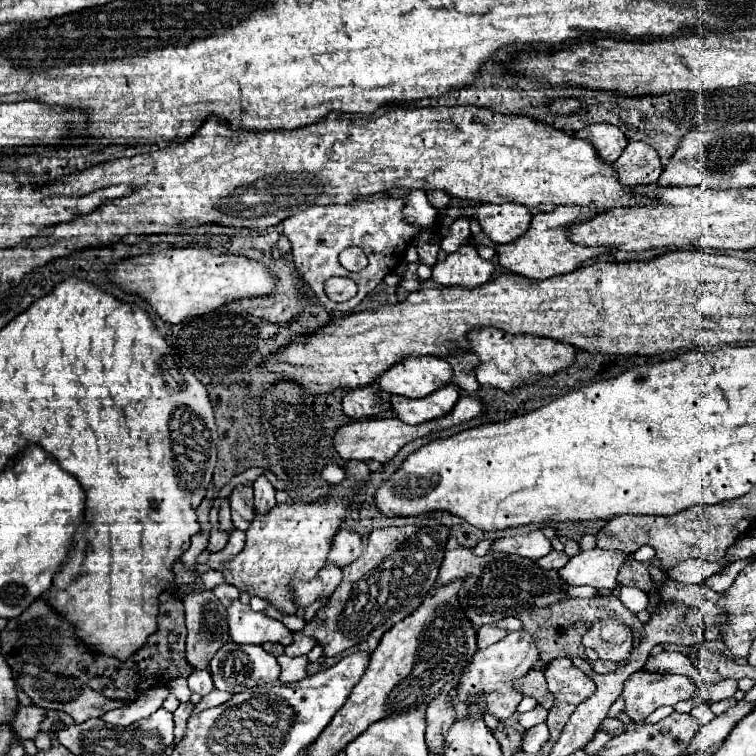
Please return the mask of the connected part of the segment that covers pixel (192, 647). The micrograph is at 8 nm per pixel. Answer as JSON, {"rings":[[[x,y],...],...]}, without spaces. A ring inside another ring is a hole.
{"rings":[[[190,592],[184,598],[186,608],[186,626],[188,626],[188,638],[186,638],[186,660],[196,670],[206,670],[210,660],[214,658],[214,652],[222,648],[230,640],[228,624],[226,624],[226,608],[218,602],[218,598],[212,592]]]}

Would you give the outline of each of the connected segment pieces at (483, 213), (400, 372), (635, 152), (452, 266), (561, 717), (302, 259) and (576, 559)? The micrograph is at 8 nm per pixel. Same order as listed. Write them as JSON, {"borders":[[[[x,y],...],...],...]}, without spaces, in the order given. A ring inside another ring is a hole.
{"borders":[[[[504,202],[504,204],[478,204],[468,208],[447,208],[443,225],[450,226],[461,216],[478,220],[482,232],[496,244],[508,244],[528,230],[532,214],[526,206]]],[[[422,356],[422,358],[402,360],[400,364],[386,370],[378,378],[378,386],[388,394],[422,398],[450,384],[452,378],[454,378],[454,370],[444,358]]],[[[630,142],[612,168],[624,186],[654,184],[662,172],[658,152],[644,142]]],[[[462,246],[458,252],[446,256],[446,260],[436,262],[432,268],[432,280],[440,286],[464,286],[476,288],[490,280],[494,264],[482,260],[474,246]]],[[[558,658],[550,662],[544,674],[548,680],[548,690],[554,696],[554,706],[546,720],[550,728],[550,740],[540,748],[540,752],[550,752],[550,744],[556,744],[570,714],[580,702],[594,694],[596,684],[582,670],[572,666],[570,658]]],[[[378,198],[372,202],[356,200],[344,206],[312,206],[290,216],[286,222],[282,222],[282,234],[292,244],[292,262],[298,268],[296,270],[298,278],[306,286],[306,290],[302,290],[304,298],[310,304],[326,306],[334,312],[350,314],[360,304],[360,300],[384,280],[386,274],[392,274],[398,268],[398,264],[404,260],[408,242],[412,242],[414,236],[420,234],[420,228],[404,222],[402,208],[404,208],[402,198]],[[348,246],[358,246],[364,250],[368,258],[368,266],[362,272],[346,272],[338,264],[340,250]],[[332,276],[352,278],[358,284],[358,294],[342,304],[332,302],[324,294],[324,282]]],[[[588,550],[572,556],[566,566],[558,572],[566,584],[572,586],[592,586],[596,590],[608,588],[612,594],[619,595],[616,576],[620,566],[624,564],[626,554],[612,550]]]]}

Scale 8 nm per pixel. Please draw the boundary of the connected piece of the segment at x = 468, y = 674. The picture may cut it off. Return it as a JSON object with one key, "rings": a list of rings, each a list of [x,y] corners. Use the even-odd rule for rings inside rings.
{"rings":[[[524,630],[510,632],[500,642],[496,642],[484,650],[478,650],[474,654],[474,660],[470,660],[470,668],[460,676],[456,696],[452,698],[452,706],[456,710],[456,720],[474,718],[474,716],[482,718],[482,710],[478,706],[480,702],[484,702],[488,712],[492,716],[496,716],[500,722],[508,720],[516,712],[516,706],[522,700],[522,694],[514,688],[514,680],[522,678],[530,668],[534,668],[536,662],[538,662],[538,648],[536,648],[532,636]],[[472,694],[480,694],[476,702],[468,700]]]}

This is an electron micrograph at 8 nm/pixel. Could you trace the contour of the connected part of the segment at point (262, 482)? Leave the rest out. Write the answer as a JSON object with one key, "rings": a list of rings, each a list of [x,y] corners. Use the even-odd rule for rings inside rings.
{"rings":[[[258,476],[258,480],[254,482],[254,510],[256,510],[256,514],[270,512],[270,508],[276,506],[274,494],[276,494],[276,490],[266,480],[266,476]]]}

